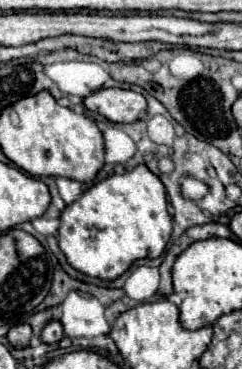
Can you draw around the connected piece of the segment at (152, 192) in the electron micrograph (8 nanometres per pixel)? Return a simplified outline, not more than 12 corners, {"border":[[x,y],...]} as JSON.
{"border":[[137,166],[61,212],[59,248],[99,280],[157,258],[167,192]]}

